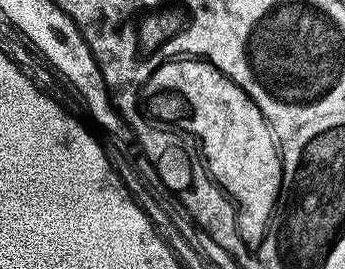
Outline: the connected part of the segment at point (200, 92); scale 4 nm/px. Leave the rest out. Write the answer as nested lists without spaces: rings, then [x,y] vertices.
[[[182,62],[162,68],[154,82],[148,88],[148,94],[160,96],[158,108],[170,106],[172,110],[166,110],[166,114],[190,114],[192,116],[192,128],[198,132],[204,147],[201,148],[202,160],[212,180],[237,204],[239,212],[239,236],[244,242],[247,251],[259,251],[261,240],[264,237],[272,210],[277,202],[277,194],[281,186],[281,162],[279,149],[276,146],[275,137],[268,121],[258,110],[258,106],[232,79],[222,74],[217,67],[209,62],[208,65],[193,62]]]

